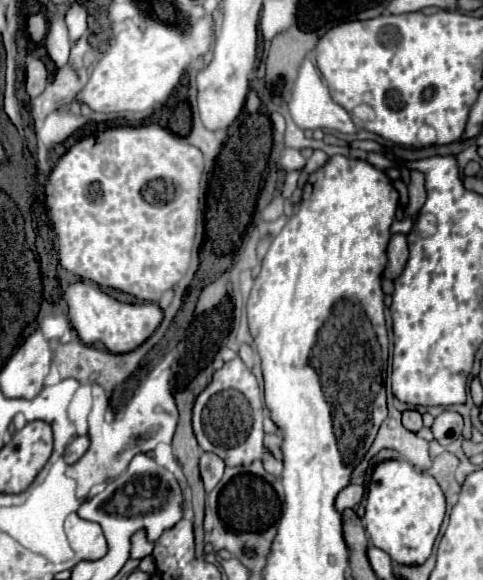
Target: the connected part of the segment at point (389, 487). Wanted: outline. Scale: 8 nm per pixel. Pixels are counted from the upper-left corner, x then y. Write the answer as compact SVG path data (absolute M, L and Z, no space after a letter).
M395 459L379 463L373 471L365 501L365 529L375 547L391 555L395 563L423 563L433 549L445 517L445 497L437 481L413 469L411 463Z

